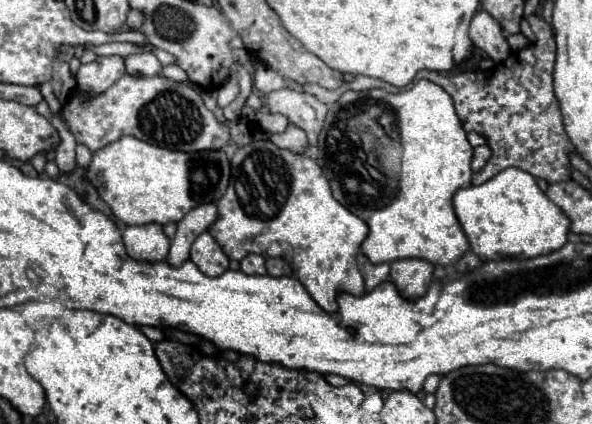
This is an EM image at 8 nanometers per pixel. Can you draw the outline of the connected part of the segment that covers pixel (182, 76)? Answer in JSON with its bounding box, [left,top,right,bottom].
[163,64,187,82]

